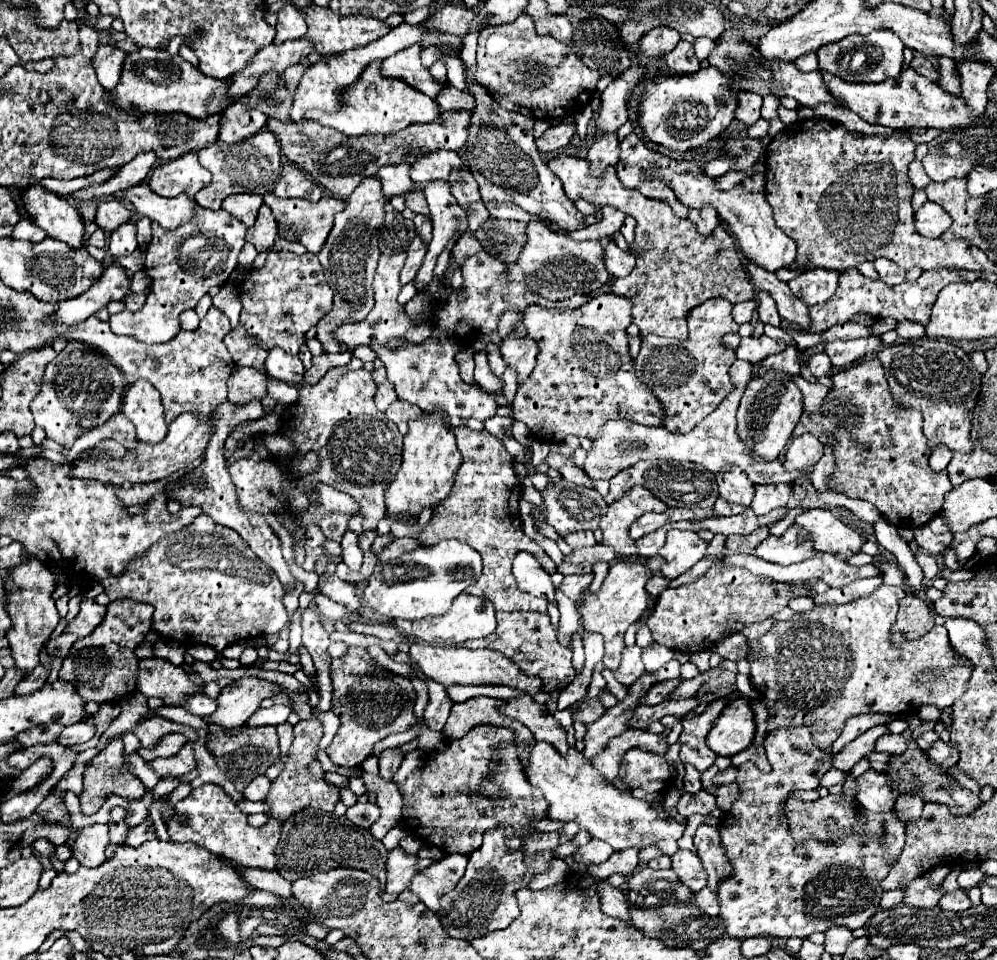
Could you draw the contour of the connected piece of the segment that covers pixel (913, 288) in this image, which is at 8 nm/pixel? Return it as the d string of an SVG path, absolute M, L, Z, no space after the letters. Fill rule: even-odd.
M855 267L845 269L839 273L839 285L837 285L833 297L821 305L809 307L809 317L811 317L809 333L821 333L821 331L831 329L833 325L847 323L855 313L871 313L879 319L895 317L897 321L917 321L921 325L927 325L927 321L931 317L931 307L939 295L939 291L945 285L949 285L953 281L975 281L977 277L981 277L979 271L935 269L935 271L921 273L921 277L917 281L903 281L899 285L889 287L887 283L883 283L879 279L869 279L869 277L861 275Z

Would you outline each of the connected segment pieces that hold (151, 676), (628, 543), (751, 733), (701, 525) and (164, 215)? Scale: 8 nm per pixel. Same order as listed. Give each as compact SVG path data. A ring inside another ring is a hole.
M151 657L139 661L137 687L145 697L159 697L165 705L183 705L193 693L201 693L201 685L191 683L185 670L167 659Z
M635 485L631 487L615 505L609 505L605 517L601 519L601 531L603 531L603 545L609 545L615 549L615 553L625 557L637 557L637 547L629 535L629 527L633 521L637 521L643 513L663 513L667 505L659 501L655 495L651 495L645 487Z
M747 699L731 701L713 721L707 745L717 755L733 757L747 749L755 739L755 715Z
M747 509L741 515L731 515L731 517L713 517L713 519L703 519L703 521L681 521L681 529L687 531L711 531L713 535L747 535L751 531L755 531L761 525L771 527L775 521L779 521L781 517L785 517L787 509L775 509L763 517L757 517L753 513L753 509Z
M141 183L133 189L113 193L115 199L123 199L133 205L133 213L139 217L147 217L159 223L165 229L175 229L181 221L189 221L195 215L195 201L187 195L179 197L159 197L151 193L147 183Z

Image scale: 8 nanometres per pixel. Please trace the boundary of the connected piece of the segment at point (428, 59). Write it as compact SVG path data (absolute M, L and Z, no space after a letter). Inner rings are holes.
M431 45L431 47L423 49L423 53L421 53L421 61L423 61L425 67L431 67L439 57L441 57L441 47L439 45Z

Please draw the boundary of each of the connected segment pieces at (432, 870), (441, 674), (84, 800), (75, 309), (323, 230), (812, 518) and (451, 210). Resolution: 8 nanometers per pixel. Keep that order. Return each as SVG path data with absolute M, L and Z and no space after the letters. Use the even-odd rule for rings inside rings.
M451 855L451 857L443 857L437 863L431 863L429 867L421 869L409 885L409 891L417 893L419 899L431 909L431 911L439 911L439 899L455 889L455 885L459 883L459 879L465 873L465 865L467 865L467 857L465 855Z
M415 643L409 651L411 659L419 665L425 677L449 687L449 685L507 685L513 689L527 691L531 695L543 691L541 677L525 675L511 659L493 649L467 649L467 647L433 647Z
M111 739L107 743L107 747L103 751L99 751L91 759L91 765L85 769L85 789L83 789L83 795L79 797L81 811L85 815L97 813L101 809L101 805L107 801L107 797L111 797L111 795L119 795L127 801L133 801L133 799L141 799L145 793L149 793L149 789L129 771L129 767L123 761L123 743L119 739Z
M111 263L85 293L71 301L61 301L59 313L55 313L51 321L63 325L77 325L79 321L95 315L109 301L123 301L129 295L129 285L131 279L127 277L125 269L117 263Z
M267 193L265 203L271 207L279 225L301 233L299 241L311 253L319 253L323 249L333 227L335 213L345 209L343 199L335 199L329 195L321 197L319 203L309 203L303 199L279 199L273 193Z
M809 509L795 519L795 525L809 535L809 541L819 553L837 553L841 557L851 557L859 553L865 535L847 527L831 509Z
M431 181L431 185L427 185L423 189L423 193L427 197L429 211L431 211L433 239L429 243L429 251L423 259L423 265L415 277L417 293L423 293L427 289L427 285L433 281L435 261L437 261L439 253L445 249L447 241L453 237L453 233L457 229L467 231L465 209L461 209L457 199L451 195L447 181Z

